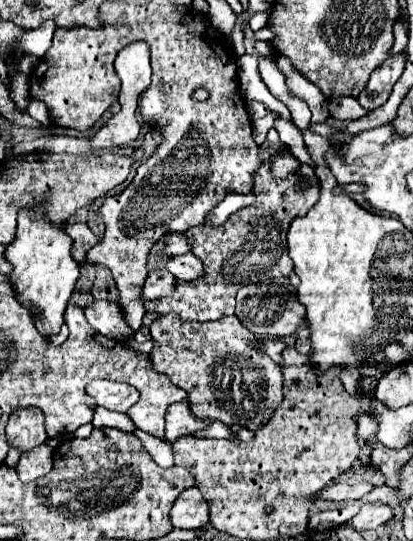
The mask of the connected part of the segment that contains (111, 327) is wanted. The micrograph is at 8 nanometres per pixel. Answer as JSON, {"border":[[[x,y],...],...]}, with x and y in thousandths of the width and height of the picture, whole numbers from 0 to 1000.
{"border":[[[237,555],[237,558],[223,558],[203,580],[208,580],[208,591],[218,595],[218,603],[237,617],[286,628],[286,632],[305,632],[320,625],[320,610],[305,603],[286,562]]]}

